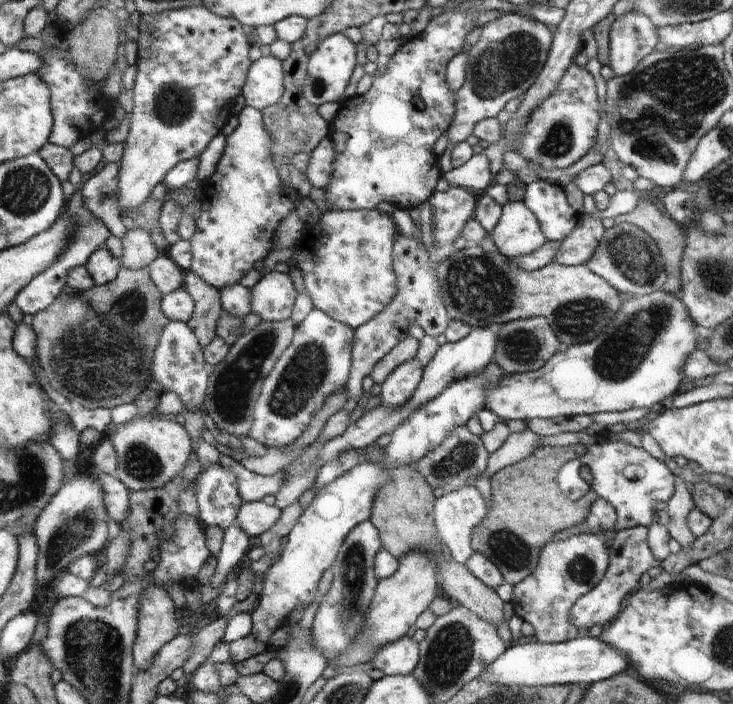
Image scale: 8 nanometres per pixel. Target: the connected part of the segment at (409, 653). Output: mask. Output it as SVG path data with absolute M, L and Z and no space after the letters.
M408 636L400 638L374 652L368 663L371 663L372 668L379 669L386 675L412 674L419 663L418 646Z

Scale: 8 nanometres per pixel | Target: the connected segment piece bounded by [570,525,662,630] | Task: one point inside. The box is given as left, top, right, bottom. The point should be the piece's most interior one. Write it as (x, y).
(630, 556)

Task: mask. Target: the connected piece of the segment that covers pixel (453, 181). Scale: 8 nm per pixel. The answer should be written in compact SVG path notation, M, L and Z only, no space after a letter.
M484 150L473 154L462 166L446 172L444 178L450 187L462 187L475 195L483 194L493 183L490 161Z

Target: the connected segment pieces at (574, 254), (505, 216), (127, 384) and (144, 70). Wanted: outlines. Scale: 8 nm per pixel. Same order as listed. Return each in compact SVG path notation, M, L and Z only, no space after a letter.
M585 212L582 213L578 226L561 240L556 263L568 266L588 264L594 258L596 246L600 244L604 231L601 220L591 218Z
M508 201L489 235L499 252L510 258L532 254L548 242L540 222L524 201Z
M146 266L146 268L138 268L138 270L132 270L132 268L122 267L122 272L118 275L118 278L114 282L105 285L94 286L94 292L90 292L90 297L85 293L82 293L67 285L62 291L62 294L58 296L56 302L49 306L46 310L39 312L34 317L34 330L38 334L38 353L39 362L42 364L42 368L46 371L48 380L52 382L54 388L58 388L66 398L72 403L80 403L82 406L86 406L89 409L105 408L112 410L122 404L135 402L136 398L140 396L142 391L148 388L148 384L154 380L152 378L152 360L154 360L154 354L156 354L156 348L162 340L162 334L164 334L164 328L170 324L169 316L163 309L163 300L165 299L165 293L161 291L161 288L157 285L157 281L154 280L152 267Z
M203 5L142 14L137 39L137 83L134 90L135 110L130 136L120 174L120 202L122 210L142 208L169 172L181 162L199 158L210 140L224 128L232 116L234 98L245 86L252 62L248 57L250 43L242 24L234 17L216 16Z

